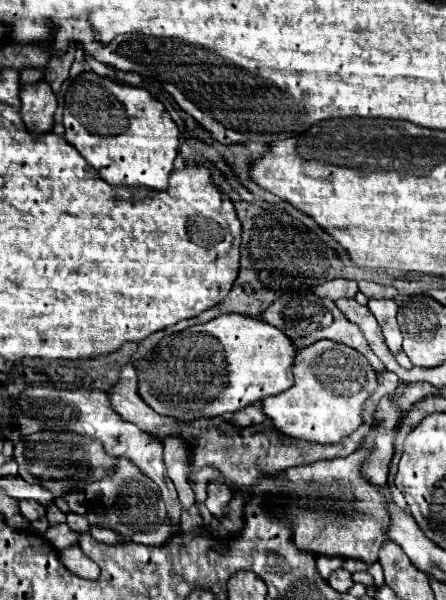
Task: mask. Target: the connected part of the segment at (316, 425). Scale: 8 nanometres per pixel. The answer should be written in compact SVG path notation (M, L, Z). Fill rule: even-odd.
M317 341L311 343L309 347L299 349L293 363L293 377L295 383L289 387L289 391L263 399L261 409L279 433L283 433L285 437L303 439L311 443L337 443L349 433L353 433L361 425L361 407L365 399L379 385L373 367L363 355L359 355L351 347L345 347L343 343L333 343L333 341Z

